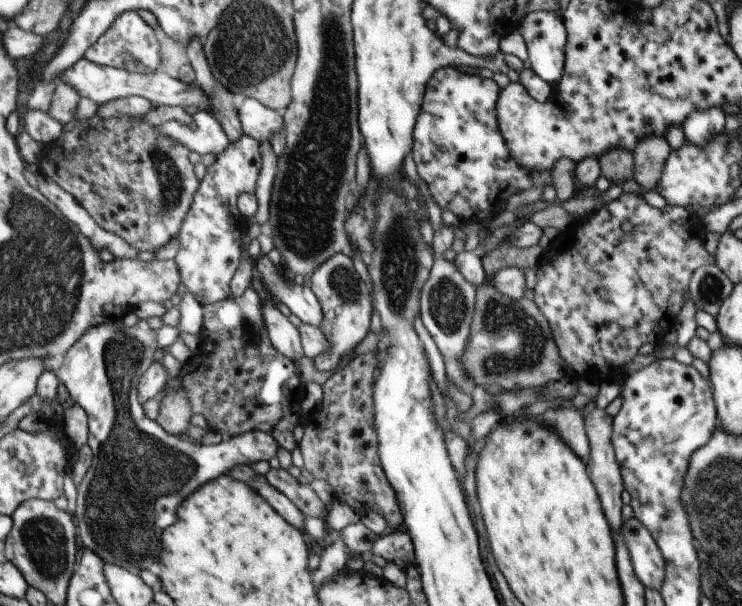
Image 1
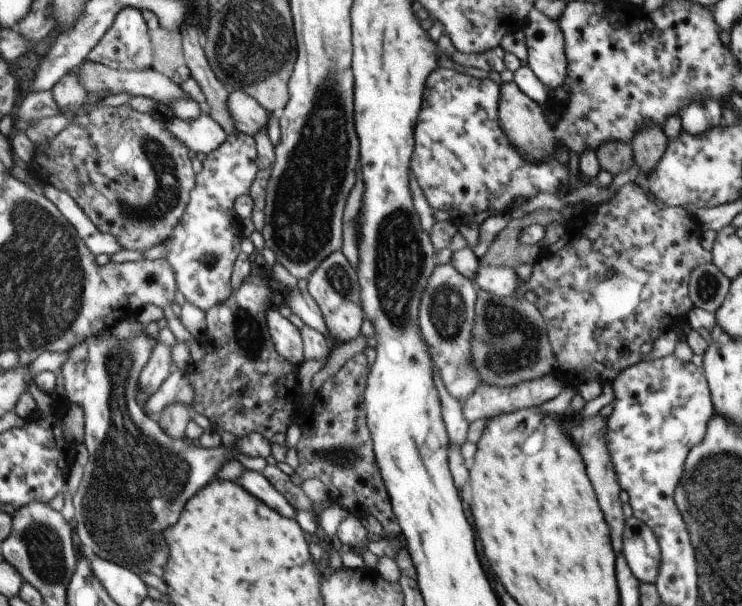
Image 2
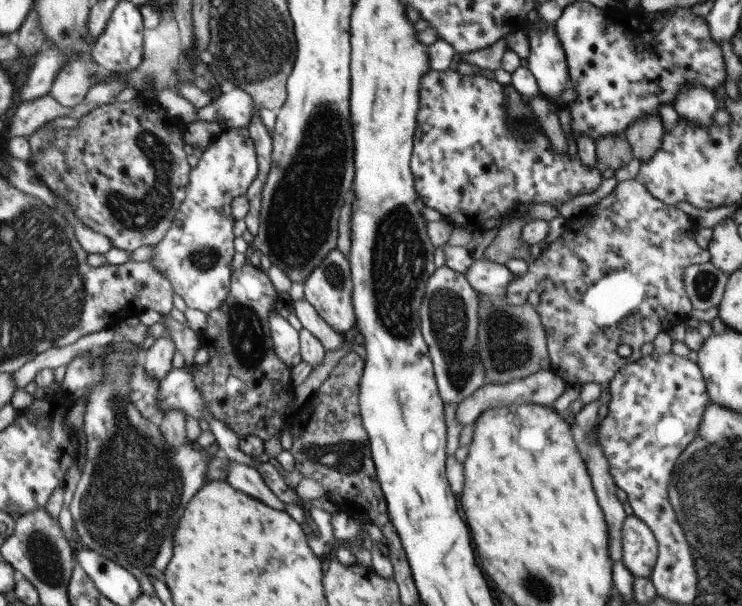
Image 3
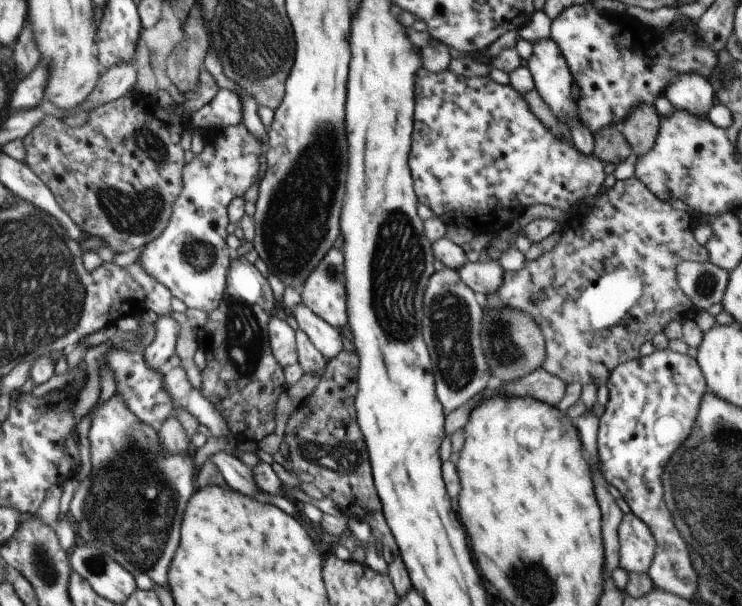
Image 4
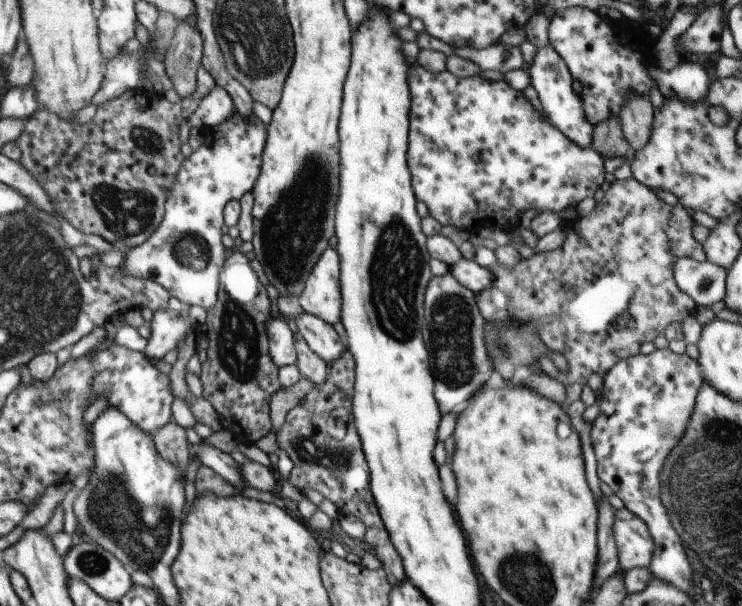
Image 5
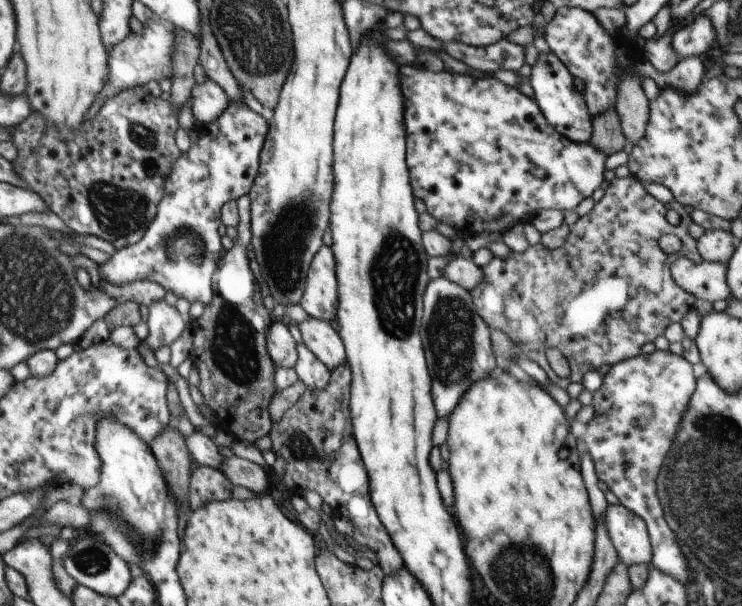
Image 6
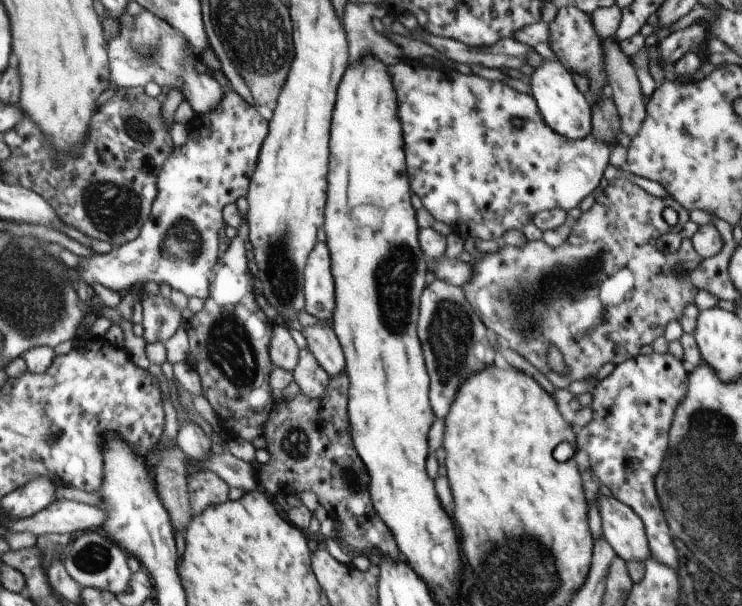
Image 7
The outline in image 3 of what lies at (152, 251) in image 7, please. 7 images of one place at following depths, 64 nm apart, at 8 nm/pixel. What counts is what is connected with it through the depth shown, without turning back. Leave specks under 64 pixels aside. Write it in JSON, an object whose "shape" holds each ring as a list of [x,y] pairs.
{"shape":[[[226,129],[223,130],[221,135],[214,141],[214,144],[211,144],[202,154],[202,158],[199,159],[199,162],[196,168],[191,168],[191,173],[189,176],[189,183],[186,187],[186,198],[184,202],[180,205],[180,210],[176,213],[175,220],[172,223],[172,226],[168,229],[168,232],[165,234],[165,237],[154,247],[156,253],[154,257],[149,261],[158,269],[160,272],[163,272],[168,280],[172,283],[174,292],[181,296],[184,299],[184,302],[188,307],[193,309],[201,310],[208,314],[212,312],[216,307],[219,307],[228,296],[230,285],[231,285],[231,274],[232,272],[232,258],[234,258],[234,221],[233,212],[231,209],[232,201],[239,196],[245,195],[248,187],[252,184],[252,181],[256,178],[258,169],[260,168],[261,161],[259,160],[256,149],[255,142],[252,140],[252,137],[249,135],[248,129]]]}

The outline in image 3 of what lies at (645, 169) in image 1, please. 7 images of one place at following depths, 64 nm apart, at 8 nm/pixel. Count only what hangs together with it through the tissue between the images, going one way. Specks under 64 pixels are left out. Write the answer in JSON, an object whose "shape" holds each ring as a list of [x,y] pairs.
{"shape":[[[649,115],[642,116],[630,125],[625,131],[625,136],[630,143],[633,156],[642,164],[652,160],[660,150],[665,132],[661,118],[658,115]]]}

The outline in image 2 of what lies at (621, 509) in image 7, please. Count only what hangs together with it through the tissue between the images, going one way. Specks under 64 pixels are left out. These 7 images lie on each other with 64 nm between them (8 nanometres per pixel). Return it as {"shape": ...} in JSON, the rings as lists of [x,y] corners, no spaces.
{"shape":[[[632,516],[625,520],[623,548],[628,566],[641,583],[655,583],[661,565],[661,550],[648,525]]]}

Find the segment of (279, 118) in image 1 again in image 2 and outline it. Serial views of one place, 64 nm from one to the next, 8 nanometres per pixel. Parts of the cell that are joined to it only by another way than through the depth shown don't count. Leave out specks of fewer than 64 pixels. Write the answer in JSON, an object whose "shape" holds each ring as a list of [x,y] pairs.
{"shape":[[[230,91],[229,109],[233,116],[235,127],[238,131],[254,136],[257,132],[266,131],[269,123],[269,111],[248,93],[242,91]]]}

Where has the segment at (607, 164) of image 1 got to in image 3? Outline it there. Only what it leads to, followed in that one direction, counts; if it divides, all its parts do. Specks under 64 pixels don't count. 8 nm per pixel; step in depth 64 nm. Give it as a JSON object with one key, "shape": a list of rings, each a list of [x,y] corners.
{"shape":[[[620,135],[602,137],[595,142],[595,151],[599,165],[603,169],[612,168],[616,171],[626,166],[633,158],[630,143]]]}

